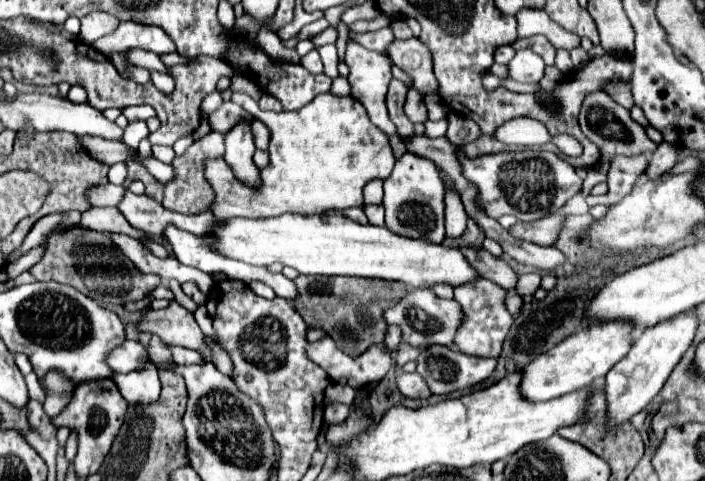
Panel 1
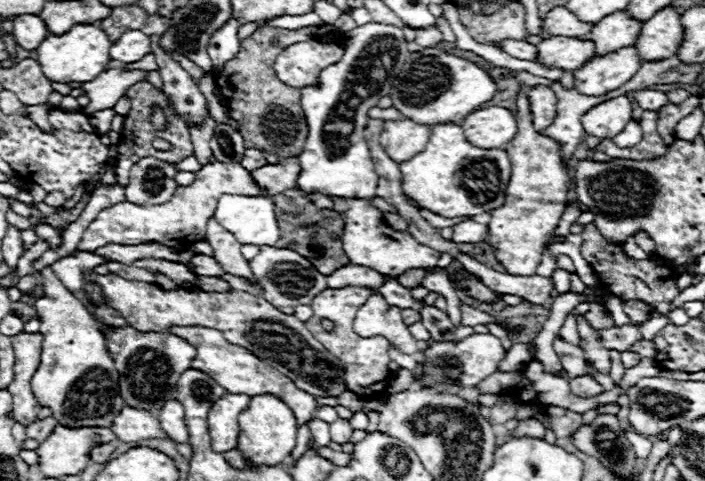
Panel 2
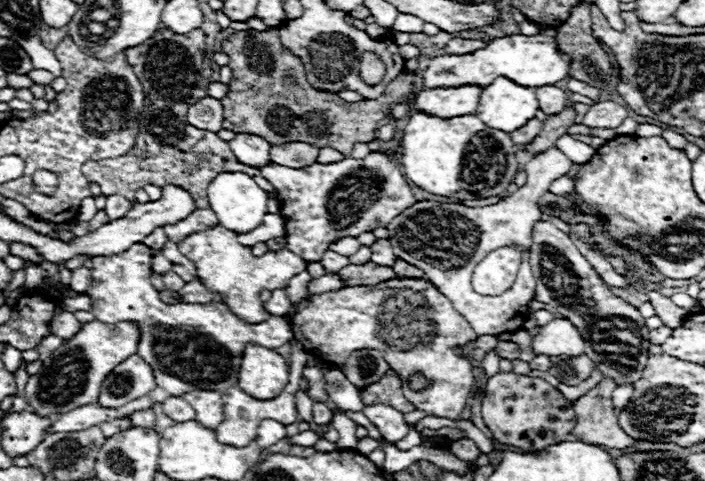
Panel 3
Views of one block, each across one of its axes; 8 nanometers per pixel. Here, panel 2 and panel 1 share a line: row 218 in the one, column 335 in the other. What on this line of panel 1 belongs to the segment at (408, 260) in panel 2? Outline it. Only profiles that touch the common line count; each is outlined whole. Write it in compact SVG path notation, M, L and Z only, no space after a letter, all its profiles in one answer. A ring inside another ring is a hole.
M330 336L308 344L306 354L314 364L324 368L334 384L348 384L352 388L380 382L392 366L390 352L384 344L376 344L376 348L368 348L368 352L352 358L342 352Z

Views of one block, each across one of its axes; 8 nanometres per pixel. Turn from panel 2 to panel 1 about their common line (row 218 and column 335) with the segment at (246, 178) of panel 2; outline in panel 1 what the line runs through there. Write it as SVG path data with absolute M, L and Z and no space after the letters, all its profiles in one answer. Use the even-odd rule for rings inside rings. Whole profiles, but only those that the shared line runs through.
M232 92L232 102L240 104L246 112L250 112L254 118L258 118L260 122L264 122L270 130L270 162L266 168L260 170L260 186L258 188L250 188L250 186L244 186L232 172L232 168L226 164L224 158L212 158L212 160L204 160L204 176L208 180L208 184L214 188L214 206L212 206L212 214L222 220L222 218L230 218L230 216L244 216L244 218L272 218L272 216L282 216L282 214L322 214L326 210L344 210L344 208L350 208L350 206L362 206L362 188L366 186L366 182L370 182L372 178L388 178L392 168L394 168L394 162L396 158L392 156L392 148L388 144L388 136L384 136L384 132L380 132L370 120L368 120L368 114L364 112L364 106L352 98L352 96L334 96L332 92L326 92L326 94L320 94L316 96L310 104L306 104L304 108L300 110L294 110L294 112L264 112L258 108L258 102L254 102L246 92Z

